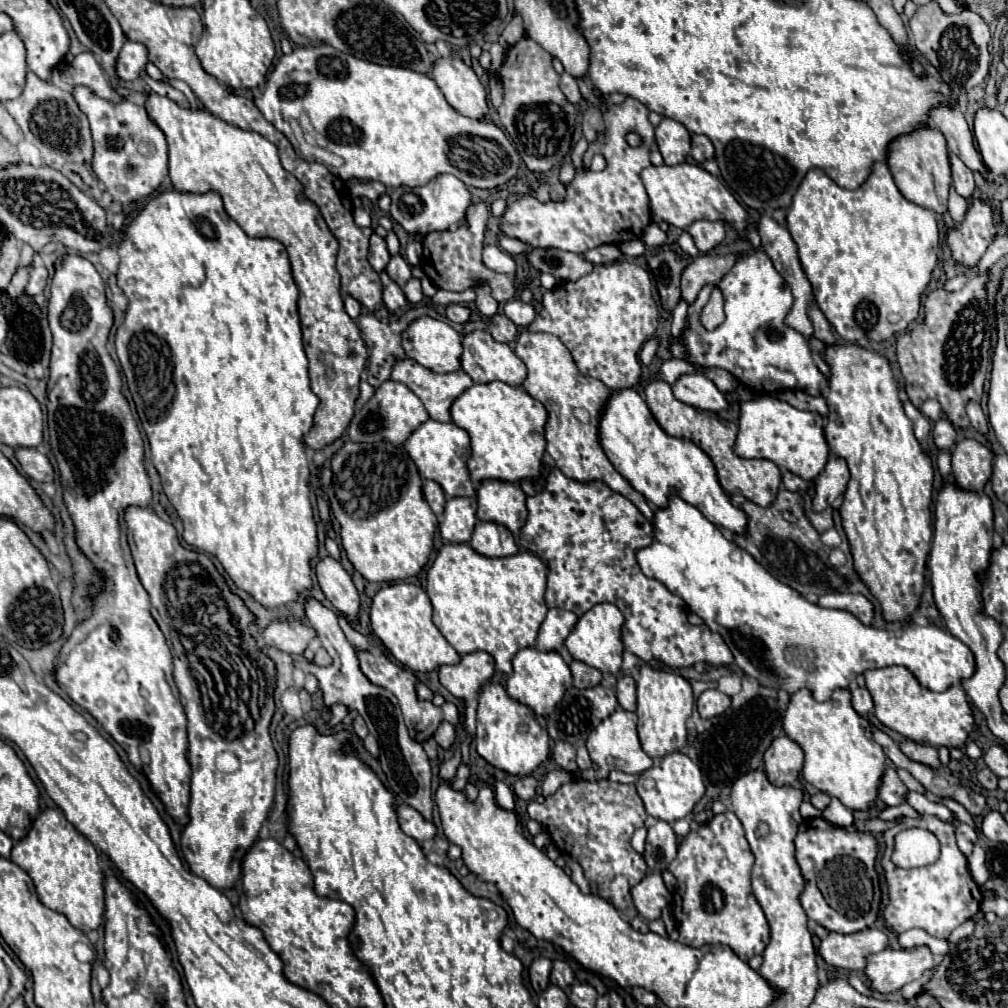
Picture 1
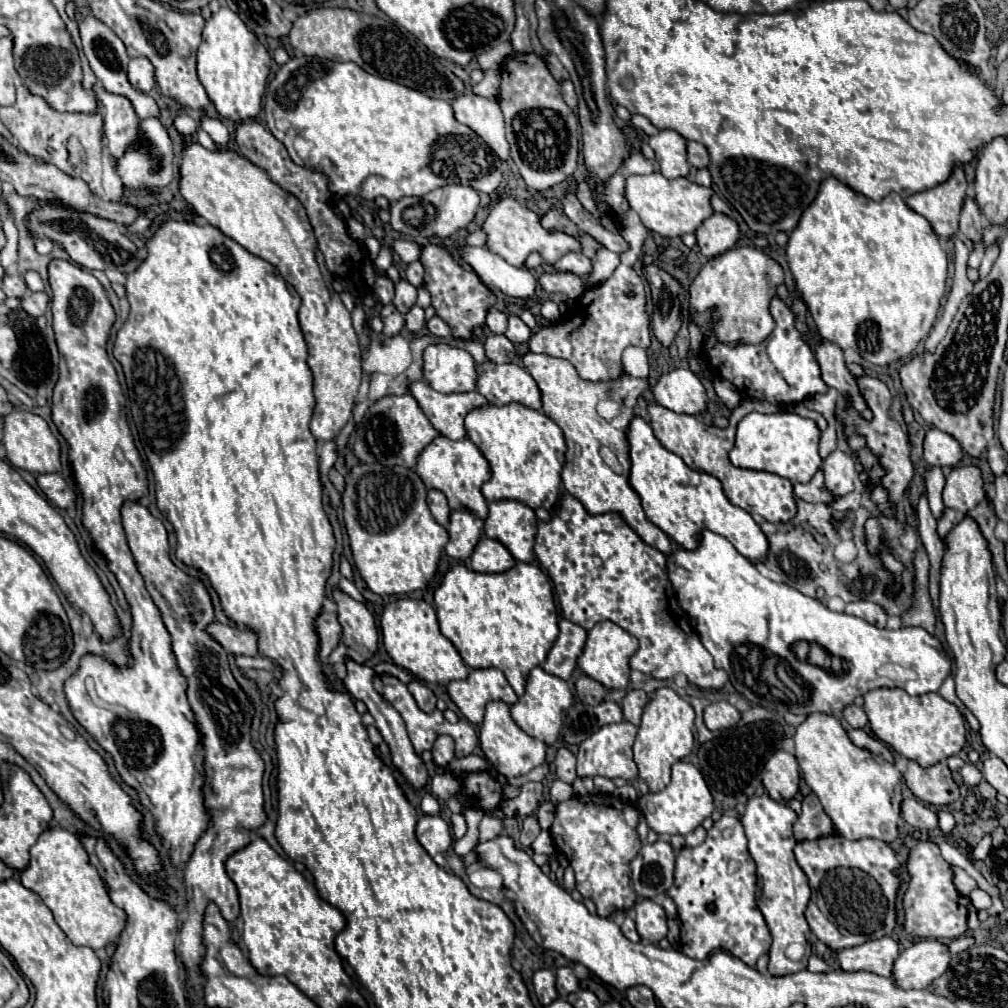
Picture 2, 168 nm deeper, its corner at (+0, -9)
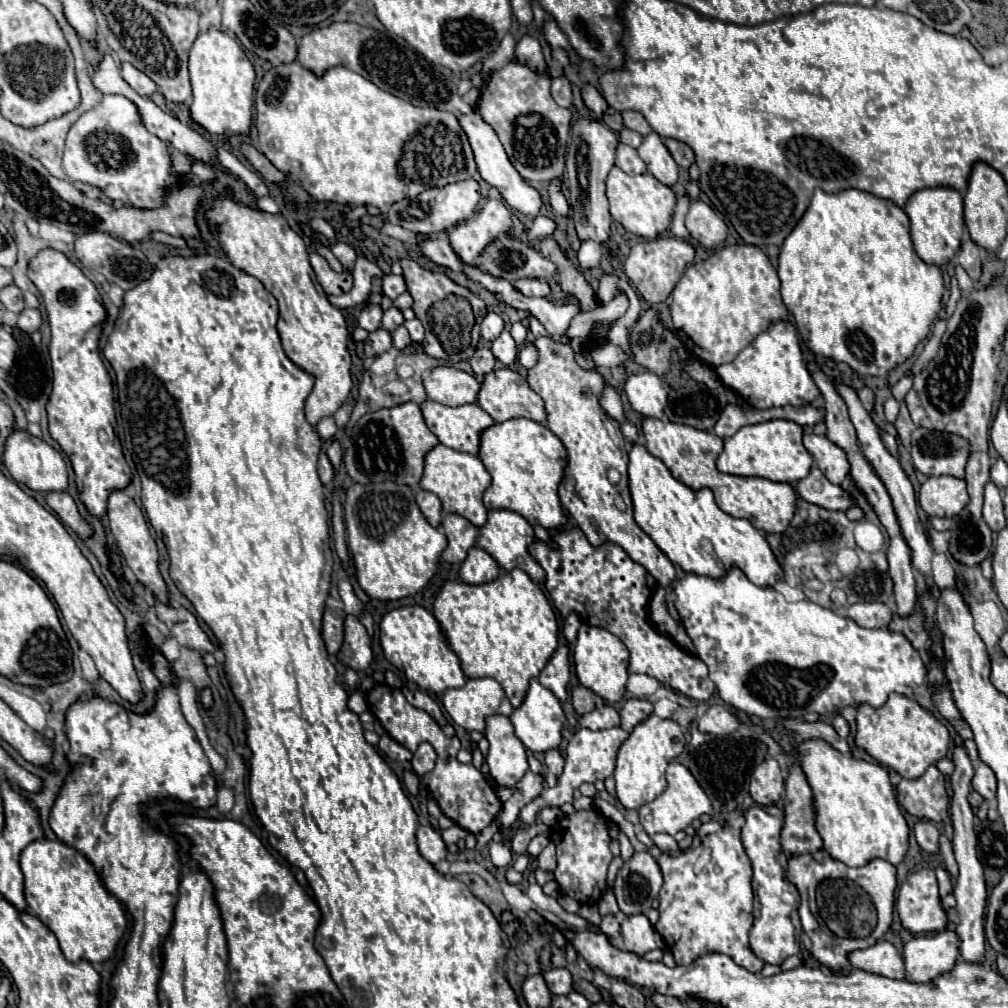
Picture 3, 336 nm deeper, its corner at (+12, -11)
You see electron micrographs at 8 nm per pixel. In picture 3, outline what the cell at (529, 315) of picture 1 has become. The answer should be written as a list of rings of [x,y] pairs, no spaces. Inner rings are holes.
[[[503,331],[493,343],[491,343],[491,351],[495,355],[495,359],[499,363],[503,363],[505,367],[513,365],[517,359],[517,345],[513,341],[513,337],[509,335],[509,331]]]

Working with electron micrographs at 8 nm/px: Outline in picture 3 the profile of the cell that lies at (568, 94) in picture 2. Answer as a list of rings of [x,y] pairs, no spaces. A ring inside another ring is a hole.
[[[555,77],[555,79],[553,79],[551,95],[553,95],[553,99],[557,101],[557,105],[561,105],[561,107],[571,107],[573,93],[571,93],[571,83],[567,81],[567,77]]]

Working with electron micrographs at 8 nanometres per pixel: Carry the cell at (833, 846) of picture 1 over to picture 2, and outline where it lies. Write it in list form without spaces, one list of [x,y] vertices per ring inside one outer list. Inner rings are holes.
[[[825,835],[813,841],[799,841],[795,847],[795,857],[799,867],[809,879],[809,887],[813,891],[811,901],[807,905],[805,917],[811,931],[827,943],[833,951],[861,945],[869,939],[879,939],[893,933],[895,927],[895,895],[899,889],[899,879],[893,873],[899,867],[899,861],[893,849],[879,839],[843,839],[841,835]]]

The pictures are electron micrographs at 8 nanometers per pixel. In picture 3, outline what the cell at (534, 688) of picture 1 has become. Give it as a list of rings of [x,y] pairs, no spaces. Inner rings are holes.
[[[533,679],[523,705],[513,711],[511,723],[515,727],[515,735],[521,739],[521,743],[525,747],[529,747],[533,753],[545,753],[549,749],[559,747],[561,729],[563,729],[563,723],[565,723],[565,713],[561,709],[559,699],[549,689],[545,689],[537,679]]]

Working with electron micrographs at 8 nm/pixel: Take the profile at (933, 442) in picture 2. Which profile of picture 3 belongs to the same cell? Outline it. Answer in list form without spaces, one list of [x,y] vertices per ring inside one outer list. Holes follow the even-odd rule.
[[[915,429],[911,435],[911,459],[919,473],[965,477],[967,465],[967,441],[953,433]]]

